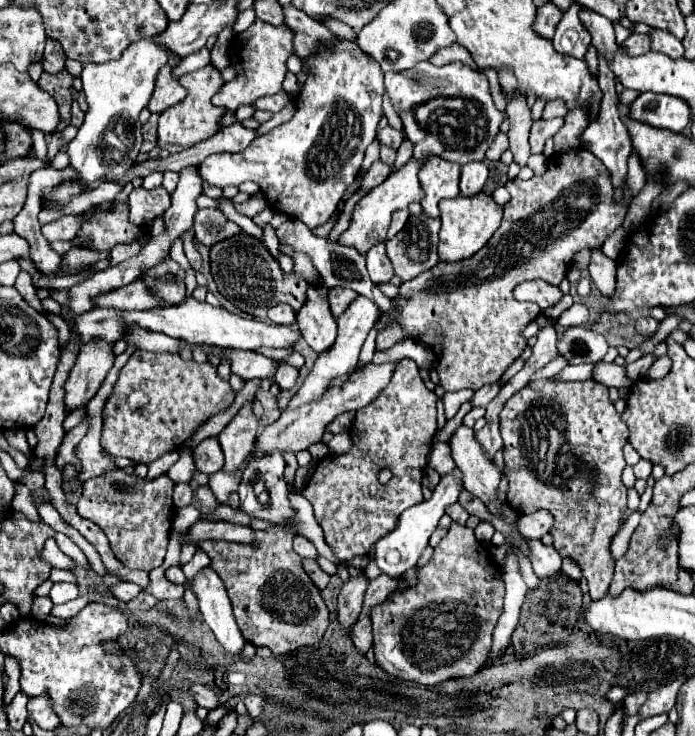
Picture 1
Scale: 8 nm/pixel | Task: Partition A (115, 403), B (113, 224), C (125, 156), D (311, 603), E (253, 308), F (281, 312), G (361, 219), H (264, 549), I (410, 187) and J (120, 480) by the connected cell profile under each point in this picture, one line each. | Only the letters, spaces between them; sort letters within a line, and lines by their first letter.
A
B
C
D H
E
F
G I
J

